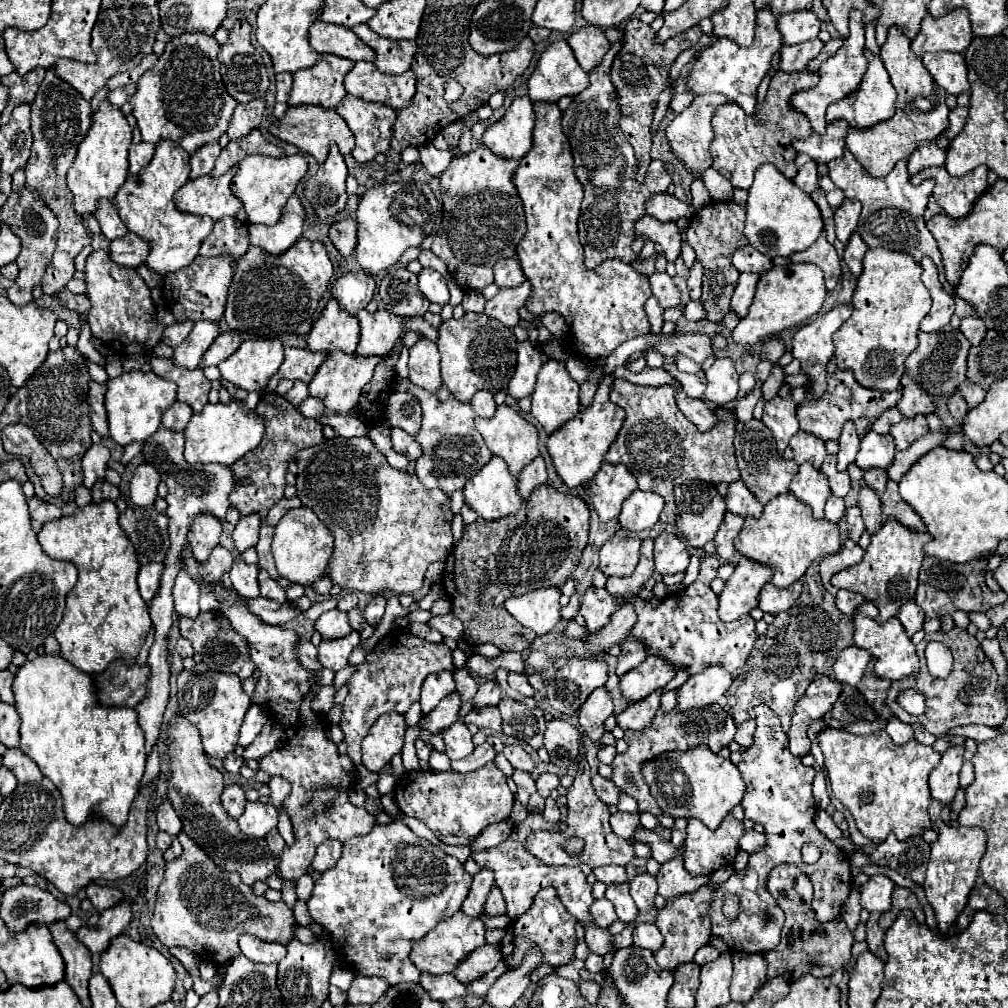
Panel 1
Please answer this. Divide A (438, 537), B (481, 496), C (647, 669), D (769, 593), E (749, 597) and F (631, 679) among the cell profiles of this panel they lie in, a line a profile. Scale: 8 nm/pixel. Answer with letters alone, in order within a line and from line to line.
A
B
C F
D
E

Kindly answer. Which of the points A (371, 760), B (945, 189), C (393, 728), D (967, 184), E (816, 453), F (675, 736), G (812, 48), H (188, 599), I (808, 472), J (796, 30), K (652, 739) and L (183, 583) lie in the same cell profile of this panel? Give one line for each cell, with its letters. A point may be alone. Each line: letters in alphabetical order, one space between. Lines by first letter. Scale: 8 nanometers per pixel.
A C
B D
E
F K
G
H L
I
J

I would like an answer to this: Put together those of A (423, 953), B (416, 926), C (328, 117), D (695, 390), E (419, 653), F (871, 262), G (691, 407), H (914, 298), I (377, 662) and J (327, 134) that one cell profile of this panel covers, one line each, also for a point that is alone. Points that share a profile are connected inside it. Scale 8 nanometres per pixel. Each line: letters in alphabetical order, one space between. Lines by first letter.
A
B
C J
D
E I
F H
G

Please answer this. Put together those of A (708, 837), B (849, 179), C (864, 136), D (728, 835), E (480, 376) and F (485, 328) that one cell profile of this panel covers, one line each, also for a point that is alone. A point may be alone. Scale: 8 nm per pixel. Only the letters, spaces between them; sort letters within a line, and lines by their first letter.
A D
B
C
E F

